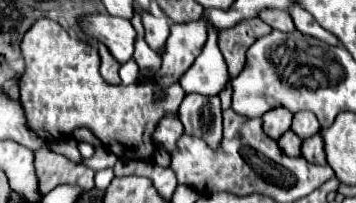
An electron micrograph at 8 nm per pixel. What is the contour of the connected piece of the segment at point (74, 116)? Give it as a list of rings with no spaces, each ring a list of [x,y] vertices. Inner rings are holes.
[[[41,18],[35,22],[33,28],[27,30],[25,38],[21,40],[21,52],[25,58],[25,74],[17,80],[19,84],[19,102],[23,106],[23,114],[27,118],[27,126],[43,140],[53,142],[59,136],[71,134],[75,128],[85,126],[95,132],[95,136],[121,160],[149,160],[153,156],[155,144],[151,144],[153,130],[159,122],[159,118],[167,112],[177,112],[185,92],[179,84],[171,86],[165,92],[165,98],[161,102],[153,102],[155,84],[153,82],[139,82],[129,86],[111,86],[107,84],[99,74],[99,54],[97,48],[71,38],[55,20]]]

